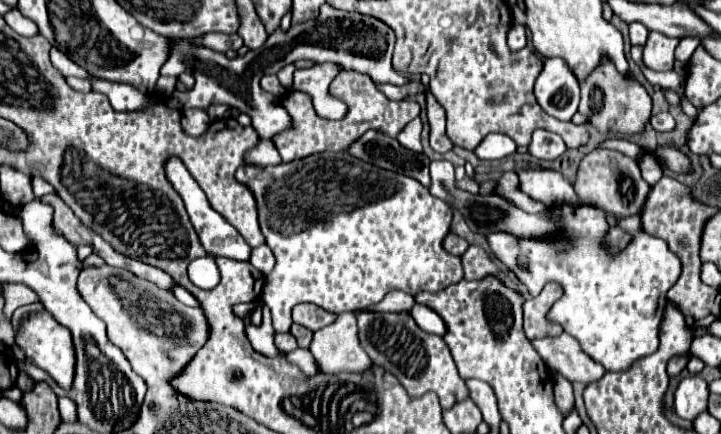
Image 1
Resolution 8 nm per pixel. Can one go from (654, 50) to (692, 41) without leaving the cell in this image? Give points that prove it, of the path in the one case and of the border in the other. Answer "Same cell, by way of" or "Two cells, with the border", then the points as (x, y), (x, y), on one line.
Two cells, with the border (675, 60), (675, 49), (677, 48), (678, 44), (680, 44), (680, 42), (683, 40), (683, 37)

